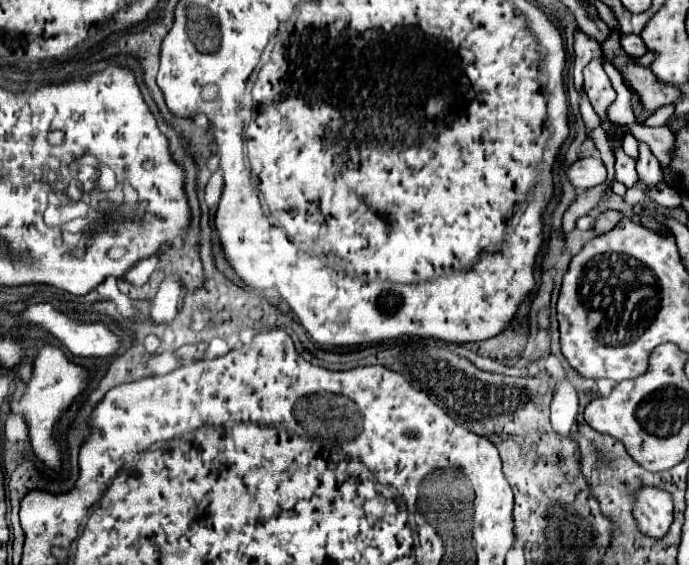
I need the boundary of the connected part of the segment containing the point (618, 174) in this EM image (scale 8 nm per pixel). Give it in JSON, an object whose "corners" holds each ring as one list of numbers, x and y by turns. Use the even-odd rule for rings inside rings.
{"corners":[[617,145,617,149,615,149,615,157,617,157,617,161,615,161,615,179,619,183,623,183,627,189,631,189,633,185,639,183,639,175,635,171,635,161,625,155,621,145]]}

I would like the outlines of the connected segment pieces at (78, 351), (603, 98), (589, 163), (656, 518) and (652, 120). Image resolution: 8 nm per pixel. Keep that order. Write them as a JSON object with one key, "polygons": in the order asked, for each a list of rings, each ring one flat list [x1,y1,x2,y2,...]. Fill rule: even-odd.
{"polygons":[[[51,303,31,305,21,315,21,319,31,323,31,325,39,325,39,327,47,329,51,335,55,335,77,357,109,357,121,347,121,337,117,337,105,323,101,323,101,321,83,323,83,321,77,321,77,319,71,319,65,313,61,313,59,309,55,309]],[[591,61,583,69,583,75,585,75,583,87,585,87,585,93,587,93,593,109,603,119,603,127,611,129,611,123,603,117,603,113,607,111,607,105,611,105,611,101,615,99,615,91,611,87,609,77,603,73,603,67,599,65,599,61]],[[587,157,587,159,579,159,571,169,569,169,569,179,575,187,581,189,591,189,597,187,601,183,605,183,607,179,607,169,603,165,601,159,595,157]],[[641,489,635,499,635,519,639,529,651,537,663,537,673,521,673,505,667,491]],[[667,105,667,107,661,107,661,109,657,109,651,117,647,117,645,121,643,121,643,125,647,125,647,127,657,127,657,125,663,125,671,115,673,115,673,105]]]}

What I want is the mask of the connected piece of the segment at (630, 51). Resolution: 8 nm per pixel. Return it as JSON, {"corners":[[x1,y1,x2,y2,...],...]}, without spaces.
{"corners":[[619,31,619,35,621,35,619,43,621,43,621,47,623,47,623,51,625,51,627,55,631,55,631,57,641,57,641,55,647,53,645,43,641,41,639,35,625,35,625,33,621,33,621,31]]}

